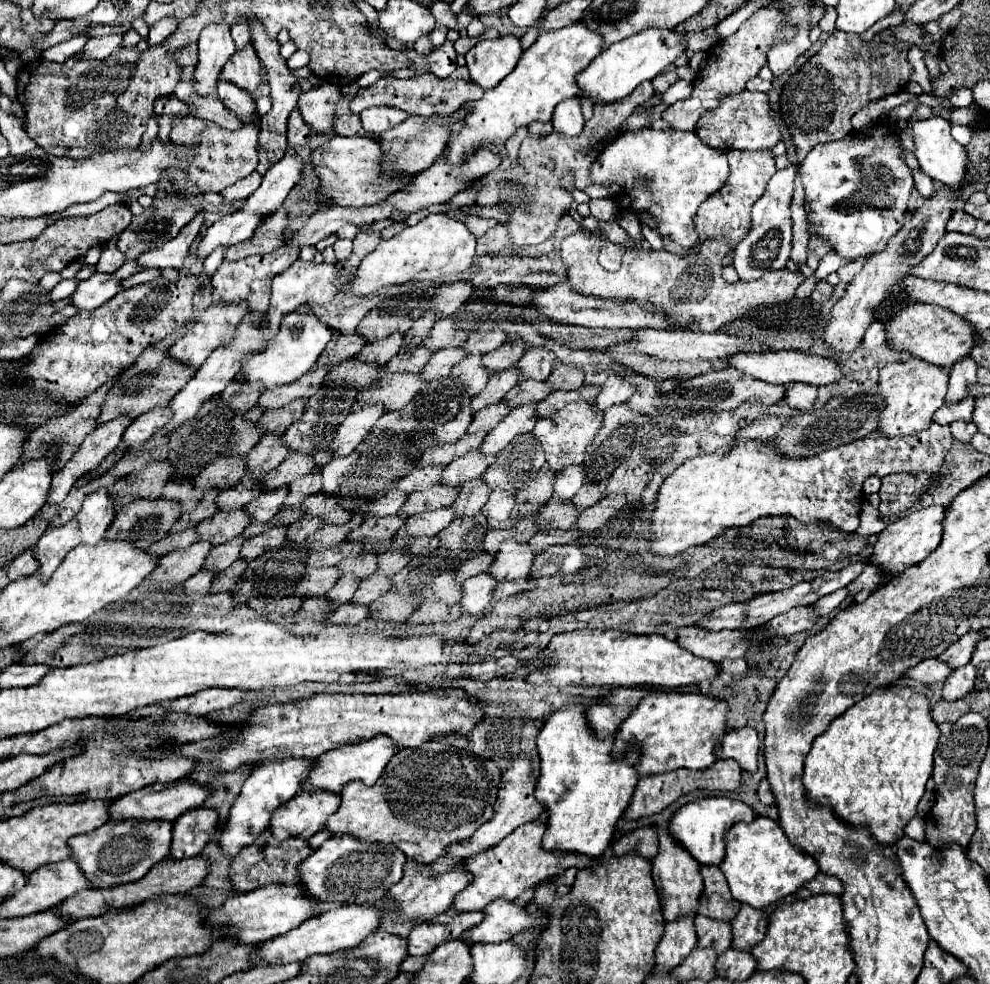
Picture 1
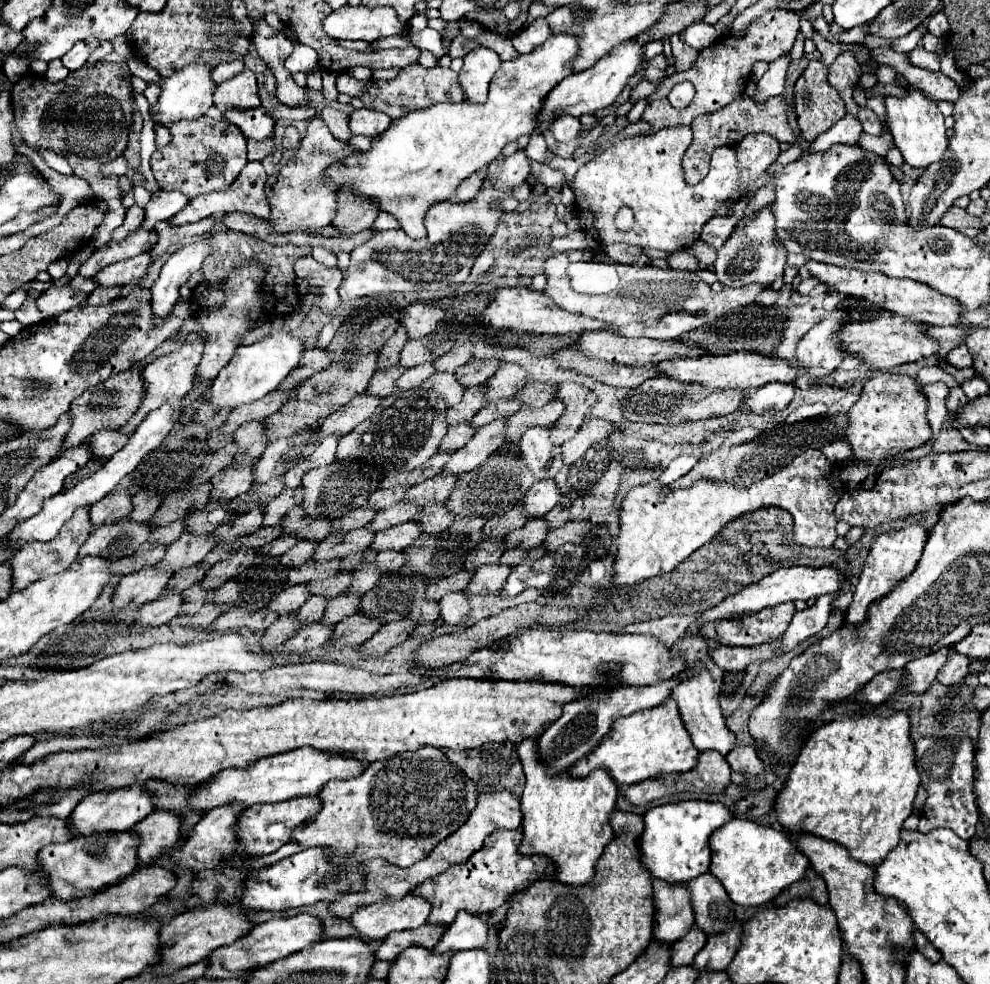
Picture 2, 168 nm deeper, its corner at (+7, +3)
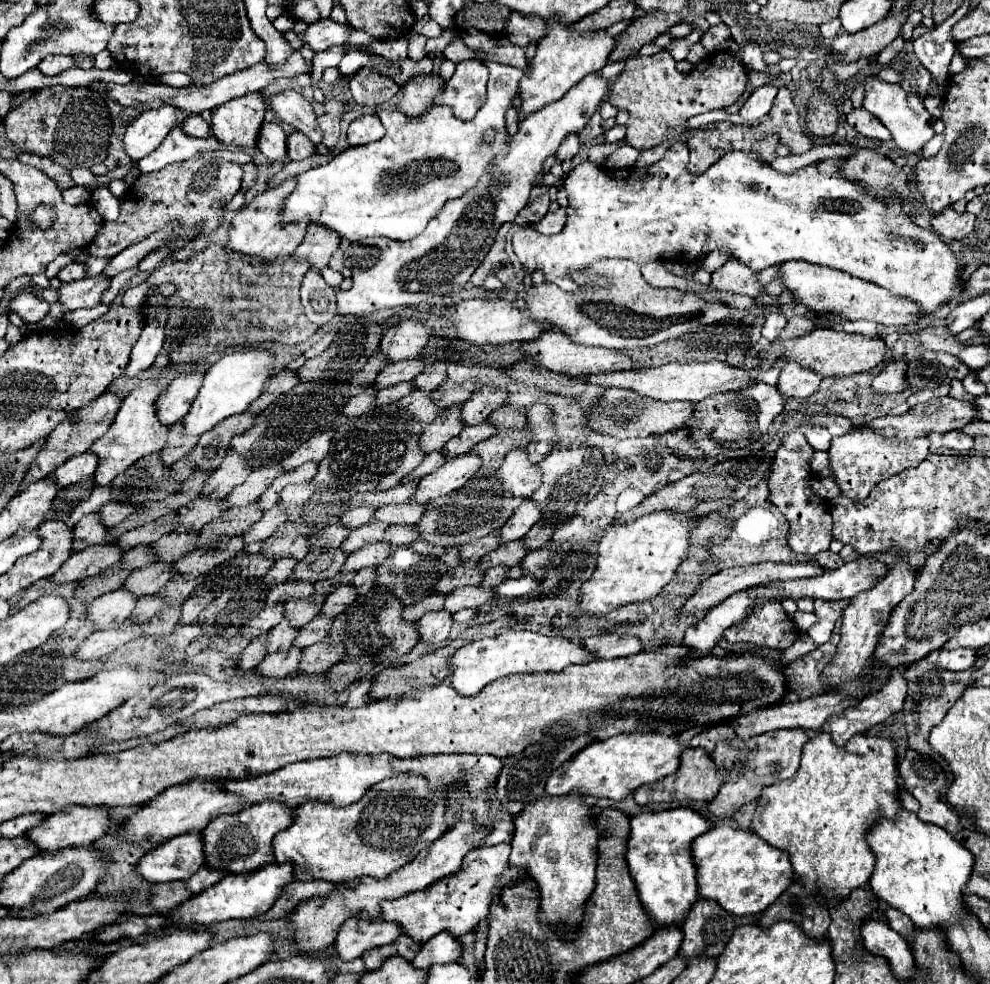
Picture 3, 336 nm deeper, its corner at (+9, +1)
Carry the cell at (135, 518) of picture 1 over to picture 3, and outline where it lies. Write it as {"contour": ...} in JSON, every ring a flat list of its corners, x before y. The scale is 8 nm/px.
{"contour":[[108,542,104,546,90,546,80,552,72,552,72,556,52,578,54,582,84,580,88,576,96,576,116,566,122,560,122,556,124,556,124,548,114,542]]}

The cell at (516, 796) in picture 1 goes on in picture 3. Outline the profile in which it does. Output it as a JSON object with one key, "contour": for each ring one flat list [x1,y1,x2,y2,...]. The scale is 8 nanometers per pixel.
{"contour":[[456,822,444,836,440,836,428,850,420,852,420,856,416,856,416,860,404,864,404,868,400,868,398,872,394,872,392,876,384,878,384,880,372,880,370,876,360,876,354,880,346,880,346,882,336,882,336,892,328,894,328,896,314,896,312,900,300,904,294,914,292,914,292,924,296,928,296,938,298,944,302,946,304,952,312,954,318,952,322,948,326,948,328,944,332,944,338,936,340,926,344,924,344,920,356,916,356,918,380,918,380,902,382,900,392,900,392,898,400,898,404,894,416,892,416,890,424,890,426,886,438,882,440,878,446,878,450,874,454,874,456,870,460,870,464,856,474,850,476,846,480,846,490,832,494,830,492,824,476,824,476,822]]}

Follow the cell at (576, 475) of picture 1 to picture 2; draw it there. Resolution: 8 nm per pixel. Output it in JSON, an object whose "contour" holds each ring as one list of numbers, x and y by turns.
{"contour":[[554,480,534,482,534,486,526,492,526,496,522,500,526,518,542,518,546,512,550,512,558,504,560,498,562,498,562,494]]}

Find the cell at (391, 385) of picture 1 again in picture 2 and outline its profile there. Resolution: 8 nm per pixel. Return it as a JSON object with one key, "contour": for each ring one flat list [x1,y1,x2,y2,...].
{"contour":[[358,394,346,406,338,408,332,416,328,416,320,424,320,428,316,432,318,440,322,440,322,438,326,438,330,434,338,434,338,438,340,438,340,436,352,432,356,424,360,424,362,420,372,416,372,412,378,408,378,404,380,404,380,398]]}

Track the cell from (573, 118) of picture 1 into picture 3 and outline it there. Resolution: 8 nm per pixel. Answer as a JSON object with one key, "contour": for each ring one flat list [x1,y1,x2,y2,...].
{"contour":[[570,134,570,136,566,136,566,138,562,140,560,148,558,148,558,162,564,162,566,158,572,158,572,156,576,156,578,148,580,148,578,134]]}

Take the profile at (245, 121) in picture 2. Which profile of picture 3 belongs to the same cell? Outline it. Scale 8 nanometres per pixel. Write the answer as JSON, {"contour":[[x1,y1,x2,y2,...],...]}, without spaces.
{"contour":[[276,122,262,124,256,146,270,162,286,160,286,134]]}

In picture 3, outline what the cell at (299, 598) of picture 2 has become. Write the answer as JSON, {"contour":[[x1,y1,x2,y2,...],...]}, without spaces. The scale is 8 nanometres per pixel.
{"contour":[[280,602,278,604,266,604,266,608,244,628,244,634,256,638,262,632,268,632,276,624,280,624,282,616,284,616,284,604,280,604]]}

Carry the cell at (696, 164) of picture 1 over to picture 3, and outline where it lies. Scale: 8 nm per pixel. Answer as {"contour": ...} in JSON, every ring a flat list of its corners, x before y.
{"contour":[[676,142,674,146,670,146,664,154,662,160,646,166,646,168,638,168,638,166,632,166,632,168,622,168,622,170,610,170,610,168,602,168,602,166,594,166,592,162,582,162,578,164,566,178,564,178,564,190,568,192,570,196,570,204,566,208,568,212,568,218,566,218,566,228,556,234,556,236,542,236,530,228,522,228,518,230,514,236,512,236,512,246,514,246,514,252,516,256,520,258,522,266,530,272,534,272,536,268,544,270,546,274,546,280,554,282,558,278,564,278,568,276,568,272,572,270,578,270,578,268,586,268,586,266,592,266,594,262,598,262,600,258,630,258,632,262,636,264,642,264,642,262,648,262,648,260,674,260,674,262,692,262,694,258,698,258,700,254,706,254,706,252,712,252,712,250,722,250,726,248,730,252,730,256,738,258,740,262,744,264,750,264,752,270,764,270,768,266,774,266,774,264,782,264,782,262,788,262,788,260,806,260,806,262,812,262,812,264,820,264,820,266,828,266,828,268,836,268,836,270,842,270,842,272,848,272,850,276,856,276,856,278,862,278,862,280,868,280,868,282,874,282,890,292,896,292,896,296,904,296,904,298,910,298,910,300,916,300,924,312,936,312,940,308,944,308,948,302,960,298,966,282,962,280,962,266,958,262,958,254,950,248,950,244,946,244,938,234,930,232,930,230,924,230,922,226,918,226,910,216,904,214,902,210,902,204,896,196,892,196,890,192,884,196,884,198,878,198,878,196,870,196,866,188,862,188,858,182,854,180,848,180,844,174,842,174,842,164,844,164,844,158,832,158,832,160,820,160,820,162,814,162,810,166,804,166,792,174,782,174,782,172,776,172,770,164,764,164,760,160,754,160,750,154,746,152,728,152,724,154,716,164,712,164,704,174,690,174,687,169,687,159,689,159,689,149,686,142]]}

